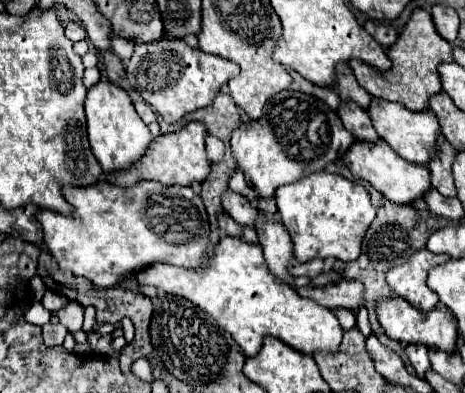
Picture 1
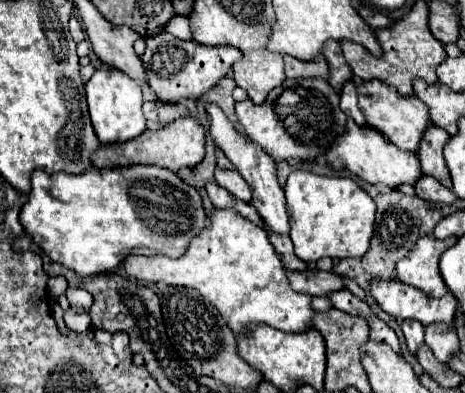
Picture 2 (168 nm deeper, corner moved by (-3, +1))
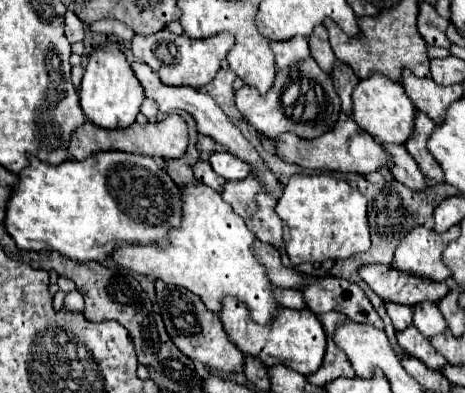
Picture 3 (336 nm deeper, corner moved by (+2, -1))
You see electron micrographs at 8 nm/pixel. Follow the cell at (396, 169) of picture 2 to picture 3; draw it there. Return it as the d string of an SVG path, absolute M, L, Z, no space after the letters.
M340 114L336 126L318 138L306 140L286 132L282 134L282 138L278 138L278 142L272 142L272 144L284 162L298 164L308 170L338 170L338 172L370 174L370 172L376 172L378 168L388 168L388 154L382 148L382 144L378 144L368 132L360 130L358 124L346 114Z

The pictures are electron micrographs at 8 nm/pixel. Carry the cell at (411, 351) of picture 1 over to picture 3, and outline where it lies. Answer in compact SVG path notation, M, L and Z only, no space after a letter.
M386 302L388 316L392 318L392 324L396 330L404 330L408 324L412 324L412 310L410 306L394 306L394 302Z

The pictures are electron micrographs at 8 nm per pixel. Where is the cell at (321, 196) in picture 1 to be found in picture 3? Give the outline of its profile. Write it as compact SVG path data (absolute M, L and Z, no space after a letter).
M294 174L284 186L276 214L284 224L284 246L290 262L324 262L350 258L370 248L370 230L366 218L366 198L352 190L348 182L330 174Z

